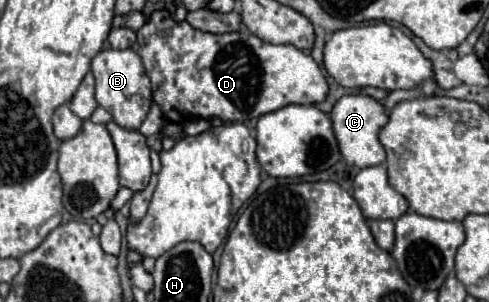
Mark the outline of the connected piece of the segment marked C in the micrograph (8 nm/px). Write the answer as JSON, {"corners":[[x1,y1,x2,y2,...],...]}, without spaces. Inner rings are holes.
{"corners":[[366,94,342,96,334,104,330,120,332,120,332,128,334,128,334,134,336,134,342,158,348,166,368,168,368,166,374,166,374,164,382,164,386,160,386,152,384,152,384,148,378,140,378,132,388,122,388,116,384,112,384,106,378,100,374,100]]}

